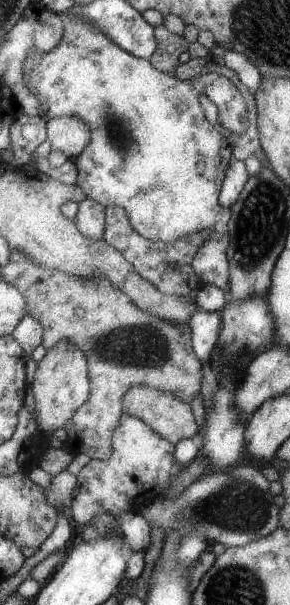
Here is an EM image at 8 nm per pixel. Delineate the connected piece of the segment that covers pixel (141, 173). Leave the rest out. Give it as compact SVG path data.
M70 17L64 20L62 18L63 31L59 38L58 44L48 53L41 54L37 49L31 48L31 52L24 59L22 68L24 70L24 80L27 82L28 90L32 90L34 94L40 99L40 112L41 116L49 120L54 117L62 115L75 116L80 118L83 123L89 126L91 137L90 142L85 146L85 149L75 158L74 165L71 168L70 179L73 180L85 194L91 199L94 199L98 204L103 207L108 205L121 206L128 212L129 221L132 223L132 227L139 235L142 235L145 239L151 241L174 241L180 237L190 236L194 233L201 233L202 231L208 231L209 237L202 242L202 244L196 249L194 258L192 260L192 267L194 274L200 280L200 284L214 285L220 290L223 290L226 294L229 289L229 263L227 260L226 250L229 246L229 230L228 222L232 216L230 207L222 207L217 201L218 193L221 192L221 186L225 178L225 171L230 165L231 150L228 148L227 141L220 133L206 121L206 118L202 114L202 108L198 103L198 95L204 94L208 97L210 102L214 103L217 108L217 120L220 126L228 132L241 135L249 125L247 106L239 93L239 90L224 76L219 74L206 73L193 79L182 81L177 79L174 75L169 75L159 71L155 68L149 59L136 58L134 55L128 54L121 47L116 46L105 34L99 32L98 29L78 17Z

